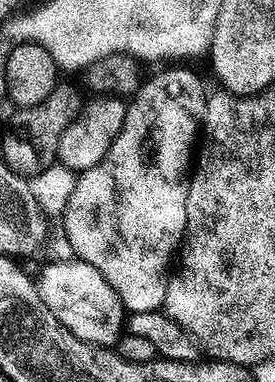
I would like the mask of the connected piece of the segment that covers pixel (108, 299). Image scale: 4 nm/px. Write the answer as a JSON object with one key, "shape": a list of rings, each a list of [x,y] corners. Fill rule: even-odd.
{"shape":[[[76,257],[68,258],[62,263],[47,264],[39,274],[43,301],[47,301],[47,307],[55,313],[55,317],[59,317],[59,321],[83,341],[97,347],[116,348],[127,323],[127,312],[119,293],[111,289],[107,277],[103,277],[95,265],[87,265]]]}

